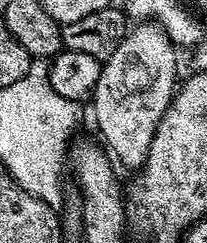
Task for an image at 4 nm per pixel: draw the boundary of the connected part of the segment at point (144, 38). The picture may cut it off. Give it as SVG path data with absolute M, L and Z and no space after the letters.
M147 21L134 27L102 65L91 107L108 153L120 165L122 162L125 166L140 168L147 160L155 128L159 128L159 120L163 120L163 112L167 112L175 93L178 51L160 26Z

